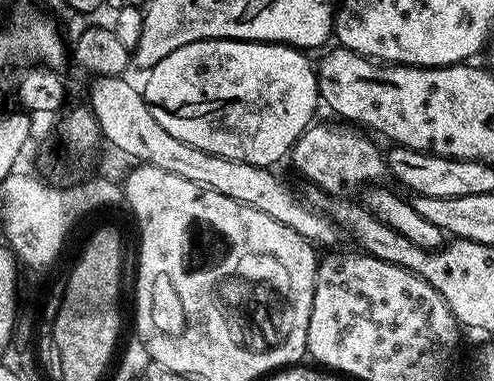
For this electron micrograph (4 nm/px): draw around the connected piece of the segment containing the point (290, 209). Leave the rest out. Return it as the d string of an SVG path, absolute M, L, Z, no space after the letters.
M99 76L93 81L90 88L90 101L88 107L93 112L101 139L106 140L118 152L131 156L134 162L151 164L160 170L168 170L168 174L176 174L179 178L188 178L188 182L196 182L196 186L204 186L208 190L216 190L216 194L224 194L224 198L232 198L244 206L252 206L252 210L260 210L260 214L268 214L268 218L276 218L276 222L284 222L288 230L296 230L311 244L322 250L330 250L335 247L340 228L329 215L317 212L309 208L288 185L284 184L280 177L270 168L252 166L252 162L236 162L236 158L224 158L220 154L208 154L208 150L200 150L196 146L188 146L188 142L180 142L180 138L168 134L160 122L156 122L154 109L146 103L146 97L138 92L122 76Z

